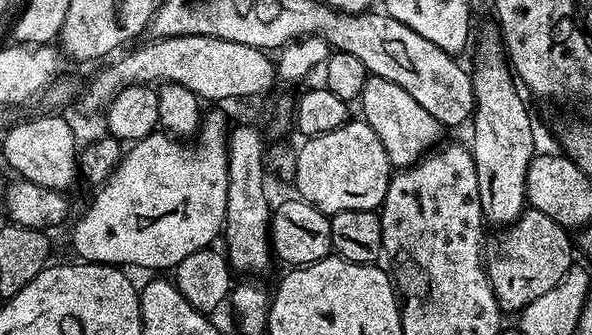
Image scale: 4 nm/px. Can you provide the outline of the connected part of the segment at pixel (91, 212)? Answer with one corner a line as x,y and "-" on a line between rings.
207,111
205,113
204,119
196,133
196,135
193,137
192,142
186,142
183,143
181,139
178,138
171,138
165,131
162,130
155,130
152,135
145,136
143,140
135,140
133,143
129,145
130,148
127,150
125,149
124,155
119,159
117,166
115,166
114,171
110,173
109,178
106,179
105,184
101,185
97,189
98,192
94,196
94,201
91,202
90,205
86,208
86,213
83,214
82,217
79,218
78,221
74,224
74,229
70,232
70,244
72,247
74,247
74,252
76,255
75,257
81,258
83,261
89,262
91,264
112,264
115,266
127,266
126,264
131,264
134,268
166,268
166,270
173,270
174,267
176,267
177,264
180,262
184,262
184,258
188,258
188,254
192,254
196,250
200,250
201,248
209,248
211,245
215,243
214,239
221,237
224,232
224,225
226,222
226,199
228,198
228,154
226,153
226,137
228,135
228,123
226,124
226,120
224,117
221,116
218,112
210,112

